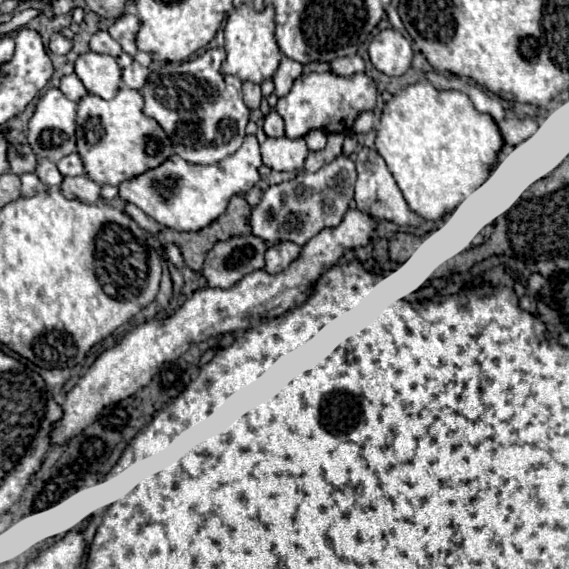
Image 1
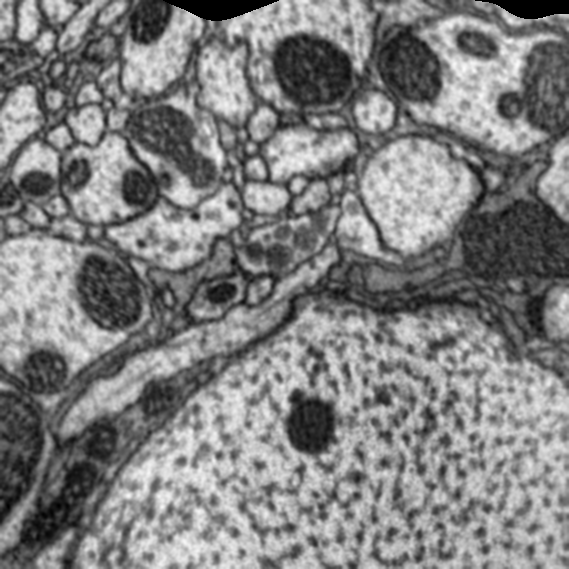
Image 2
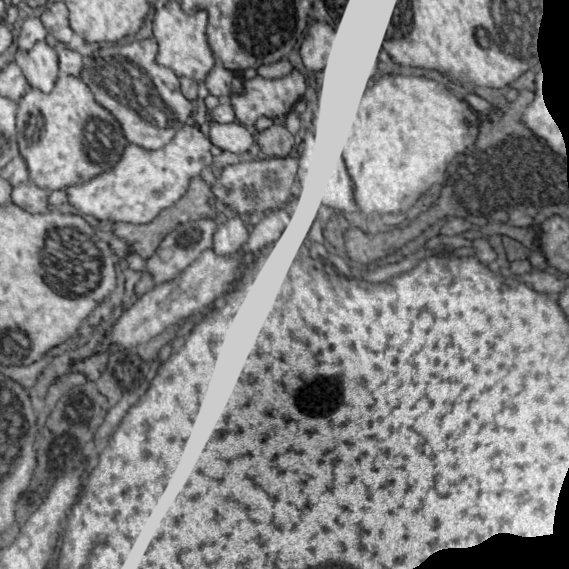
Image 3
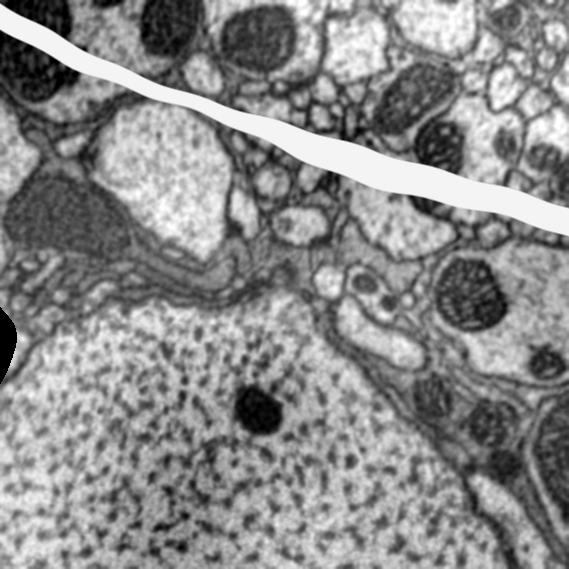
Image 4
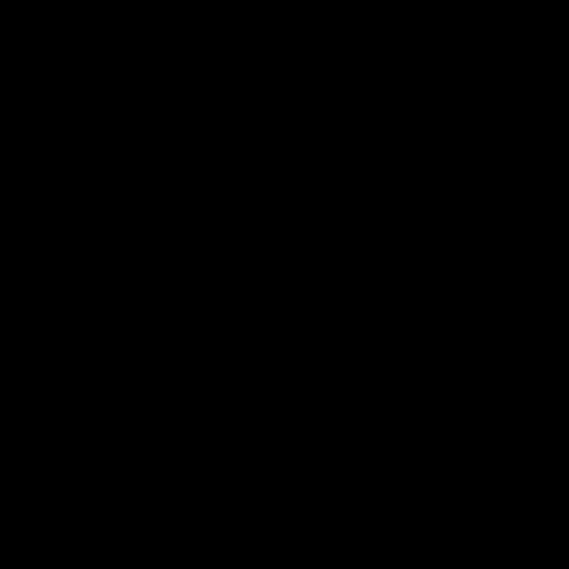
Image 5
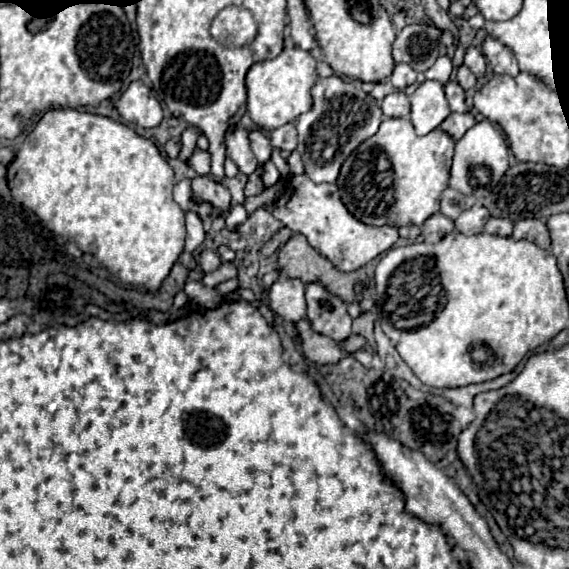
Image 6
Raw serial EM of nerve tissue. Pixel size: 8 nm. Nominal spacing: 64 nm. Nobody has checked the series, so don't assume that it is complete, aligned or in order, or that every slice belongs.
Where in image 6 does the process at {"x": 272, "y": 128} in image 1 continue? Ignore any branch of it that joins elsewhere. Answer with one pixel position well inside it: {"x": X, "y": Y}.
{"x": 236, "y": 140}

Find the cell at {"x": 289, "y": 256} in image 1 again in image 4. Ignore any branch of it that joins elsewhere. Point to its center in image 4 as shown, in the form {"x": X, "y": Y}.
{"x": 328, "y": 280}

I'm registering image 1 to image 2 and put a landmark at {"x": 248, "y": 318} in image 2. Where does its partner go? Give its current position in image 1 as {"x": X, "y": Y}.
{"x": 261, "y": 288}

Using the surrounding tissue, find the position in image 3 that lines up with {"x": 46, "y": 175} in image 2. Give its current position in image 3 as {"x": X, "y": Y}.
{"x": 1, "y": 133}

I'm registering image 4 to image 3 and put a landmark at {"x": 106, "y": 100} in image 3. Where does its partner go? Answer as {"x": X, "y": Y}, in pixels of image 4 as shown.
{"x": 439, "y": 112}

